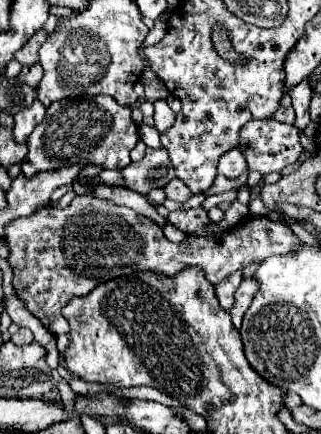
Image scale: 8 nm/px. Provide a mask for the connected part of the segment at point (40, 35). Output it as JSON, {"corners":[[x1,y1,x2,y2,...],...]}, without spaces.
{"corners":[[42,28,40,32,36,32,36,36,32,36,32,40,26,44,26,48,20,48,20,52,16,52,16,60,22,66,34,66,38,62,38,50,46,42,46,38,48,38,48,32]]}

